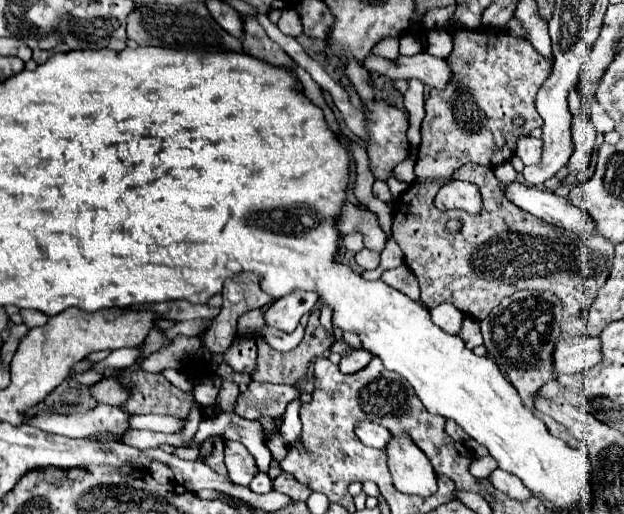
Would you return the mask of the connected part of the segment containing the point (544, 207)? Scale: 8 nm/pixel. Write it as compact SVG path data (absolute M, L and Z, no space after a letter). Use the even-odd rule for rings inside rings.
M517 180L503 184L503 192L505 192L507 200L515 202L515 206L519 206L521 210L525 210L537 218L543 218L545 222L573 230L583 238L589 238L595 234L593 220L583 210L575 208L565 198L561 198L553 192L547 192L547 190L541 190L535 186L527 186Z

